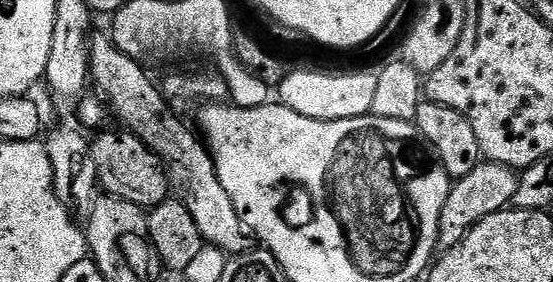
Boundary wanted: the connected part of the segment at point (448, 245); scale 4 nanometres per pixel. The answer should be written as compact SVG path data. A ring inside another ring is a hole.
M484 160L469 175L458 178L449 191L449 199L445 199L445 207L441 207L439 223L438 248L446 251L457 247L469 235L469 231L481 219L494 213L500 213L514 202L515 192L519 186L520 174L513 169L506 169L496 161Z

